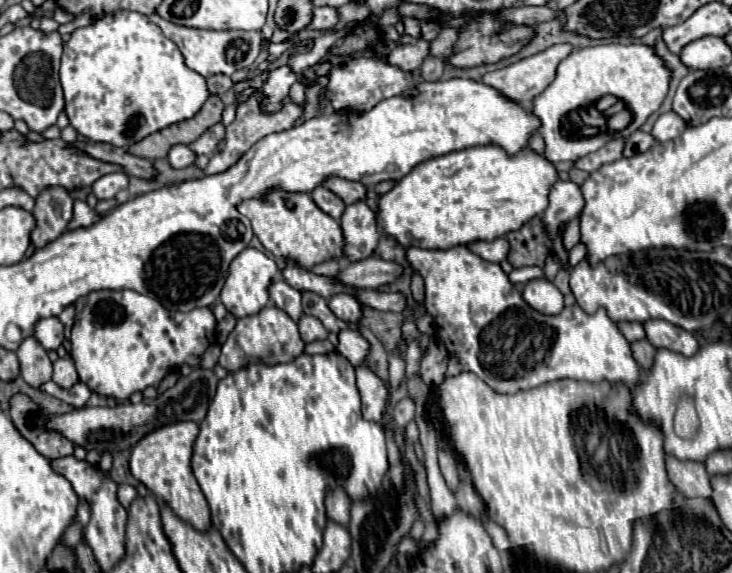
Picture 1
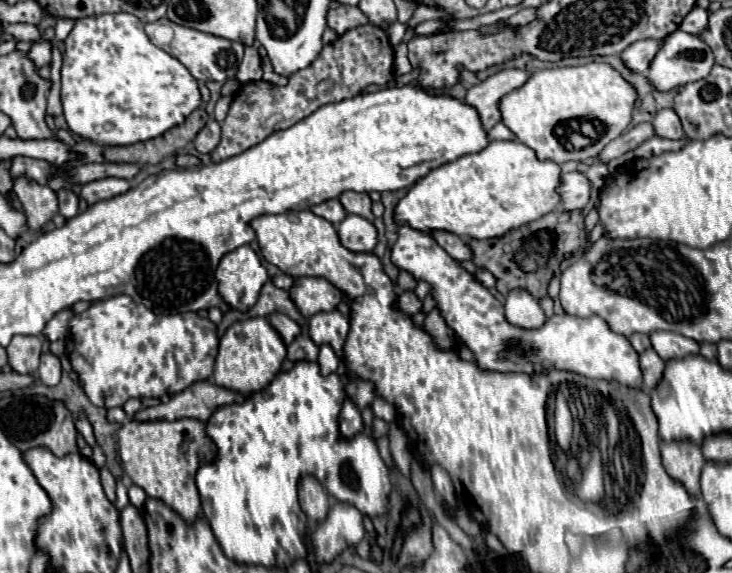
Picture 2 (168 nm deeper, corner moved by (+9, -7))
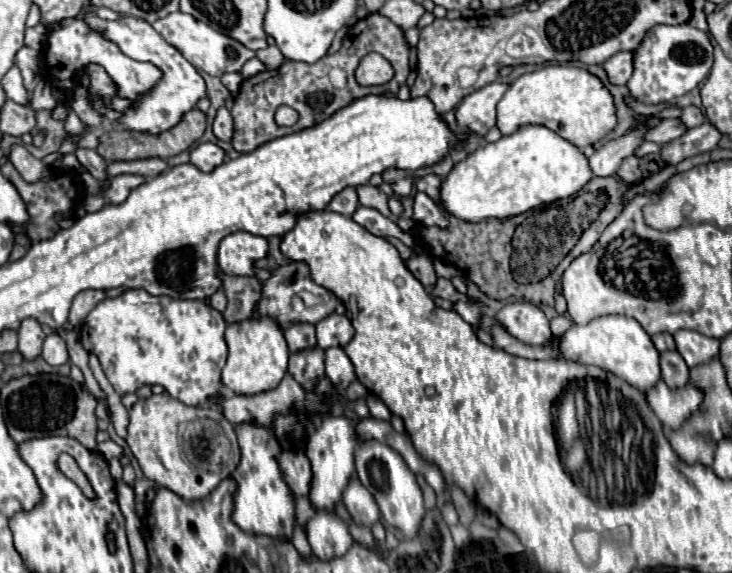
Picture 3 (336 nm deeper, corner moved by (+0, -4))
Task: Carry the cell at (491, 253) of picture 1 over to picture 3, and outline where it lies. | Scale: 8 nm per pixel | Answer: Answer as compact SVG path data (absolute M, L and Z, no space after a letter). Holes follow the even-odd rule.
M420 191L414 195L414 215L412 215L412 219L414 219L414 223L422 223L422 225L438 225L438 227L448 225L446 217L438 209L438 205L426 193L420 193Z

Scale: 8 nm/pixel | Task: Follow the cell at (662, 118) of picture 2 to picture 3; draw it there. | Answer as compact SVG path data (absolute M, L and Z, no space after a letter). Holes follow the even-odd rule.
M690 105L690 107L684 107L684 109L682 109L682 117L680 117L680 119L682 119L688 127L698 127L698 125L704 123L704 113L702 113L702 109Z

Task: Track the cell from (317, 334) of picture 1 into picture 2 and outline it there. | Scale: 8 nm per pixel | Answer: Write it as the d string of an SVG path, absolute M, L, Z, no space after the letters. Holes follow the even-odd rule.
M301 332L289 346L287 346L287 358L297 362L297 360L317 360L319 346L305 334Z

